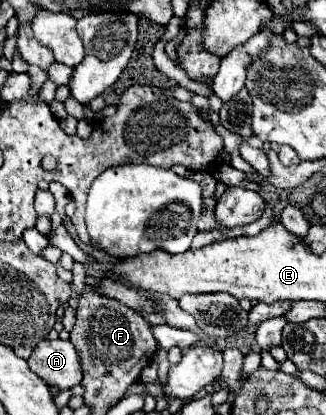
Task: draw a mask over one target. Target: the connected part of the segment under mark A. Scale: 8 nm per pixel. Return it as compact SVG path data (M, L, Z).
M40 341L28 357L28 365L42 381L58 389L72 389L82 381L80 357L70 341Z

